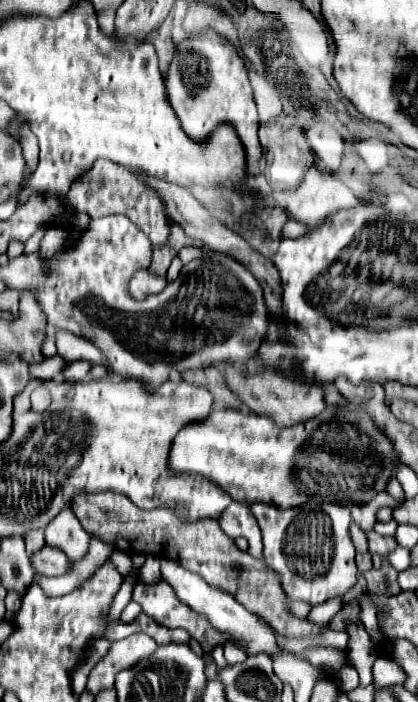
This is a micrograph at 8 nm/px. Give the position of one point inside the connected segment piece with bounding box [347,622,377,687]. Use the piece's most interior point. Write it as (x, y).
(361, 648)

